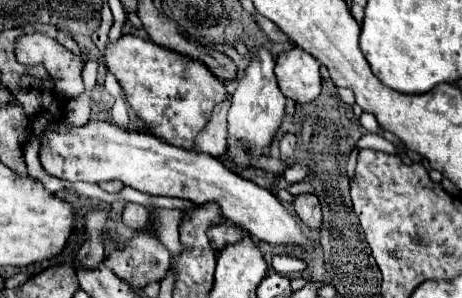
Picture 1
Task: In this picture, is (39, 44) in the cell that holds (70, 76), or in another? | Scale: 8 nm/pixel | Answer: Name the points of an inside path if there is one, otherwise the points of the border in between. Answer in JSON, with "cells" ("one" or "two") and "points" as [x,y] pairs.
{"cells":"one","points":[[58,58]]}

